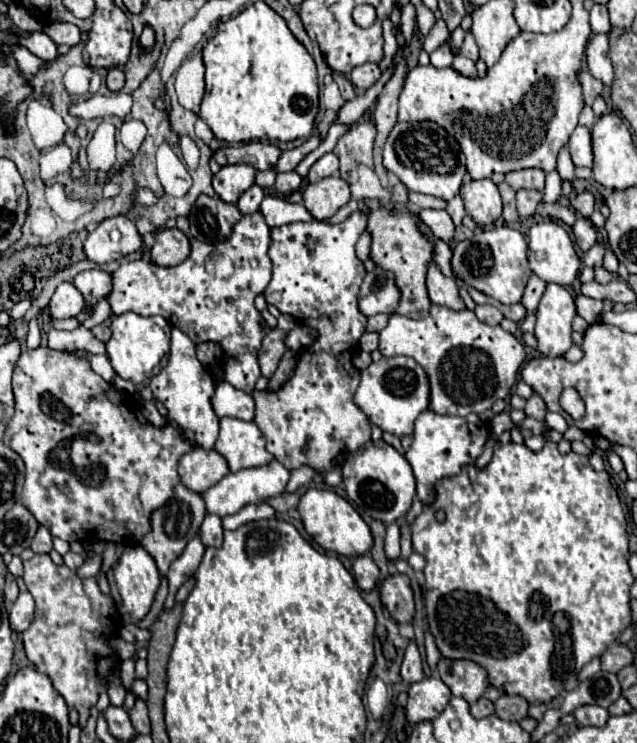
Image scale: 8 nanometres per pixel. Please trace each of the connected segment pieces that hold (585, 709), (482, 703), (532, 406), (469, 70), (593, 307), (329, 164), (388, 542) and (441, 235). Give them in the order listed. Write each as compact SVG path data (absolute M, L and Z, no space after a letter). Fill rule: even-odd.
M579 706L575 710L575 718L581 726L605 726L607 718L609 718L609 712L601 706Z
M479 698L475 704L471 704L471 714L475 718L485 718L485 716L491 716L495 712L495 704L489 702L487 698Z
M533 394L533 396L527 400L527 404L525 404L525 414L531 416L531 418L535 418L535 420L543 420L545 414L547 414L547 406L545 406L543 398L537 396L537 394Z
M455 56L455 60L451 62L451 66L453 66L453 70L457 70L459 74L465 74L467 78L475 78L477 76L477 70L475 70L475 62L473 60L469 60L469 58L465 58L465 56Z
M579 296L577 298L577 314L583 317L589 324L593 324L595 317L602 311L603 301Z
M333 152L321 156L309 170L307 174L307 180L309 182L317 182L321 178L327 178L327 176L335 176L339 172L339 162L337 162L337 156Z
M389 524L387 526L387 536L385 536L385 554L389 562L395 562L399 558L399 524Z
M421 210L419 216L439 240L443 240L445 244L449 244L453 240L455 226L451 222L451 216L445 210Z

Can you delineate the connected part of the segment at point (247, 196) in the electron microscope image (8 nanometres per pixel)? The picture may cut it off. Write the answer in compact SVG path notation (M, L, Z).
M253 184L253 186L237 200L237 208L241 210L241 214L251 214L251 212L259 210L261 200L263 200L263 190L261 190L257 184Z

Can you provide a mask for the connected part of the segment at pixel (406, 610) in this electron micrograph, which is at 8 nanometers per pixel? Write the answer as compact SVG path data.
M405 574L389 576L379 586L379 592L381 592L381 602L391 612L393 620L397 620L399 624L409 624L413 620L415 600L413 600L411 582Z

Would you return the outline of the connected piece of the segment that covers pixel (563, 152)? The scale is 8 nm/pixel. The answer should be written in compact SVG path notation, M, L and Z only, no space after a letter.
M563 146L561 150L559 150L559 156L557 156L557 172L559 172L559 176L561 178L565 178L565 180L575 180L575 174L573 174L573 168L575 168L575 164L571 162L571 156L569 156L569 150L567 150L567 146Z

